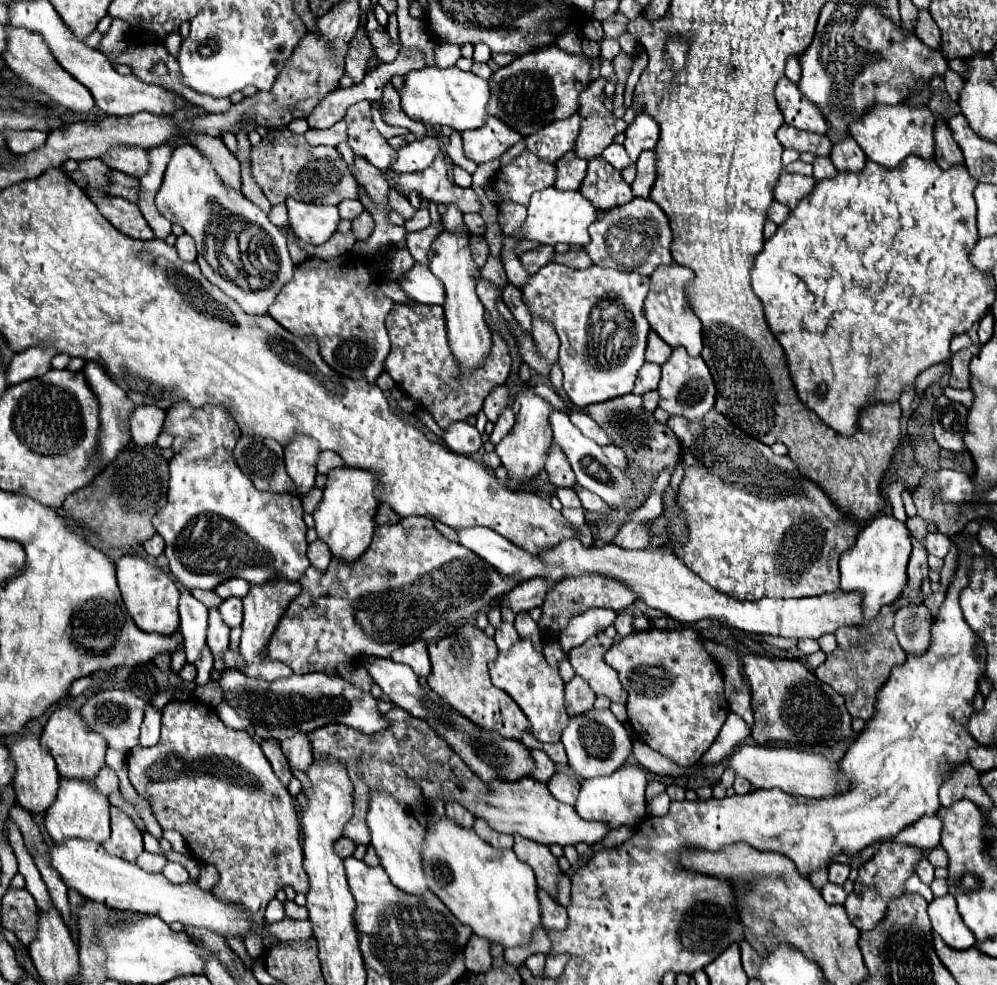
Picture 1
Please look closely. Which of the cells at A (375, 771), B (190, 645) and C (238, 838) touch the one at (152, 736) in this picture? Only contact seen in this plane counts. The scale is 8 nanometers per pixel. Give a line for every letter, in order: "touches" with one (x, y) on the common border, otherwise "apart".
A: apart
B: apart
C: touches (159, 735)

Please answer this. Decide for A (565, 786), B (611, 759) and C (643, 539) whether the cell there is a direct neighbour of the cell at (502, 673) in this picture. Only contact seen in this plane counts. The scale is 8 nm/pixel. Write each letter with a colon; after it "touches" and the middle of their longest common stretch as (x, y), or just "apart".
A: apart
B: touches (563, 729)
C: apart

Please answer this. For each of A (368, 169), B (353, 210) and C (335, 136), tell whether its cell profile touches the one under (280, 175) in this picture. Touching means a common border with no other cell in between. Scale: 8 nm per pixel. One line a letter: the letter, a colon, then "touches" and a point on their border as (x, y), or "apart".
A: touches (353, 176)
B: touches (347, 199)
C: touches (317, 145)

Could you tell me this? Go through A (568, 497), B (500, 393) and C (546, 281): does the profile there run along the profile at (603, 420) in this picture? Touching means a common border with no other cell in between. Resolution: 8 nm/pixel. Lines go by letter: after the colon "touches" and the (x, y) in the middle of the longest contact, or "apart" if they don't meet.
A: apart
B: apart
C: touches (608, 400)

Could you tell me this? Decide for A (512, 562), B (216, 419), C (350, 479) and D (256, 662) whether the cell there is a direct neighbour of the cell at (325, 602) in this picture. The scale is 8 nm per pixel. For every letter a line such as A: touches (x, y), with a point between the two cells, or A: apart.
A: touches (487, 563)
B: touches (304, 574)
C: touches (360, 556)
D: touches (275, 631)

